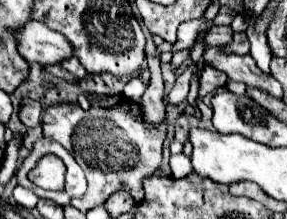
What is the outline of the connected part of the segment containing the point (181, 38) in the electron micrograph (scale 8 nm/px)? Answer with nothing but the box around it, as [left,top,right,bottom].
[174,17,214,51]

